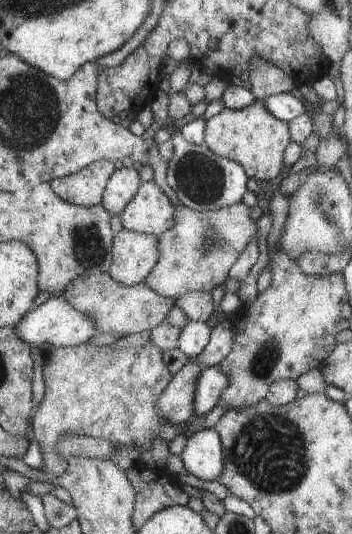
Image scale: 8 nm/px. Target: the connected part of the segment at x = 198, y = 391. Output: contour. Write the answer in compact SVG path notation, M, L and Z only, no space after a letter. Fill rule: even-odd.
M218 365L204 368L195 388L193 417L209 413L219 404L221 392L228 388L229 378Z

